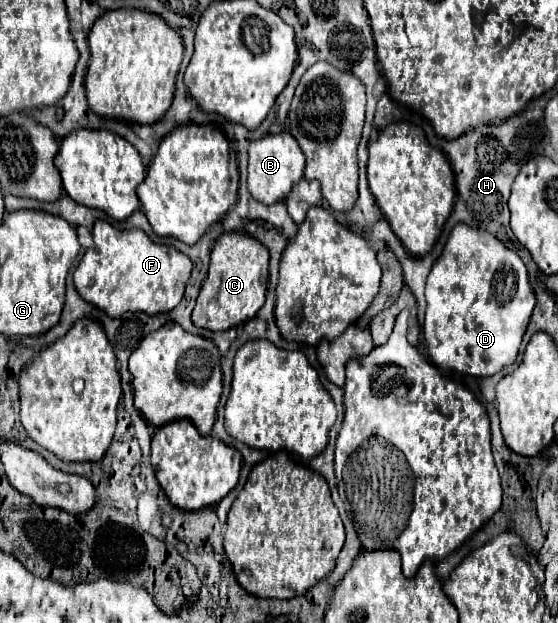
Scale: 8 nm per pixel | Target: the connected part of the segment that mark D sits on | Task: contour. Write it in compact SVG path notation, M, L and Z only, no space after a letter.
M456 224L452 228L442 256L430 270L426 282L426 300L428 306L424 318L424 340L430 360L438 368L450 368L480 378L492 376L504 366L516 362L528 320L536 304L536 296L528 282L526 264L520 260L520 256L506 248L490 232L482 232L466 224Z

